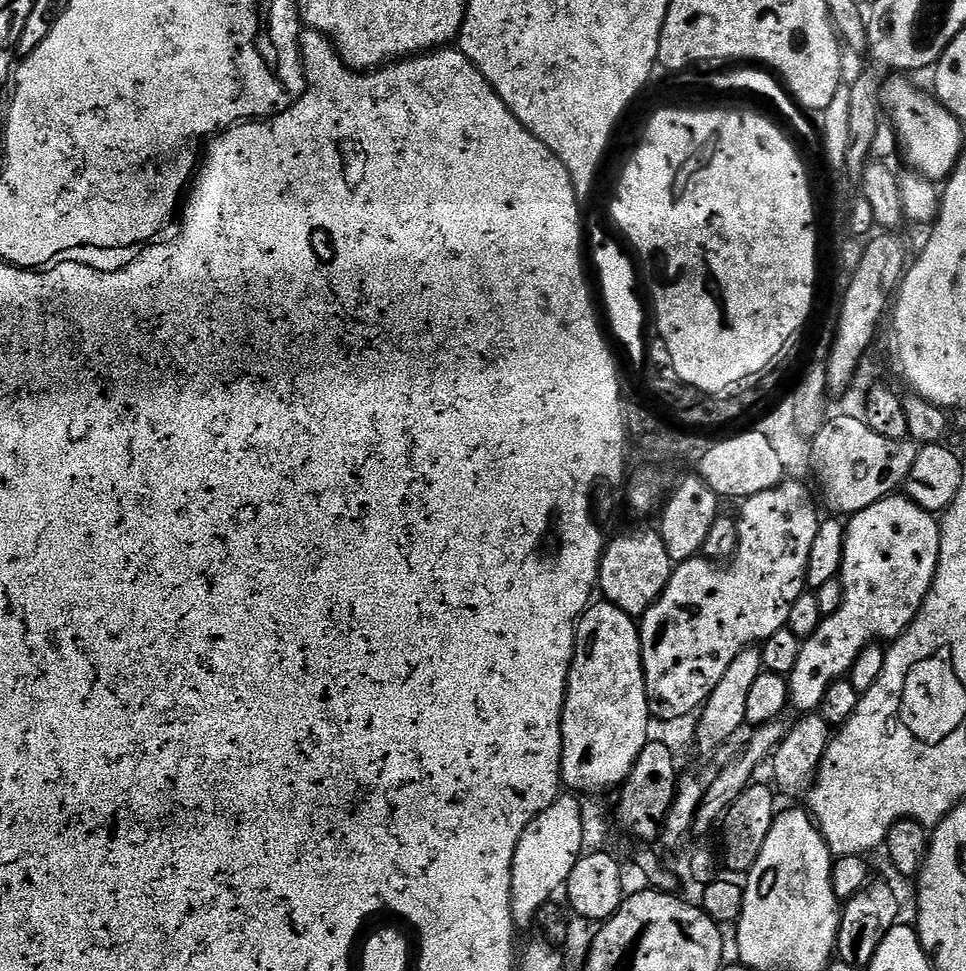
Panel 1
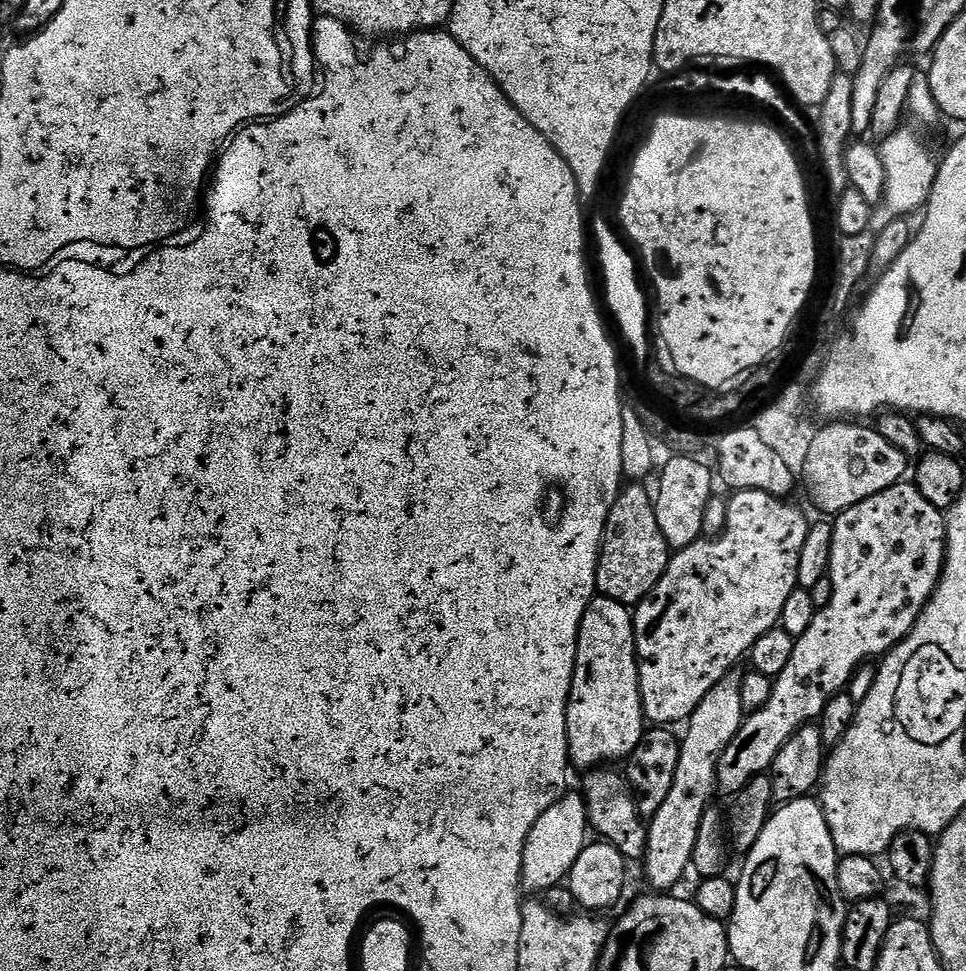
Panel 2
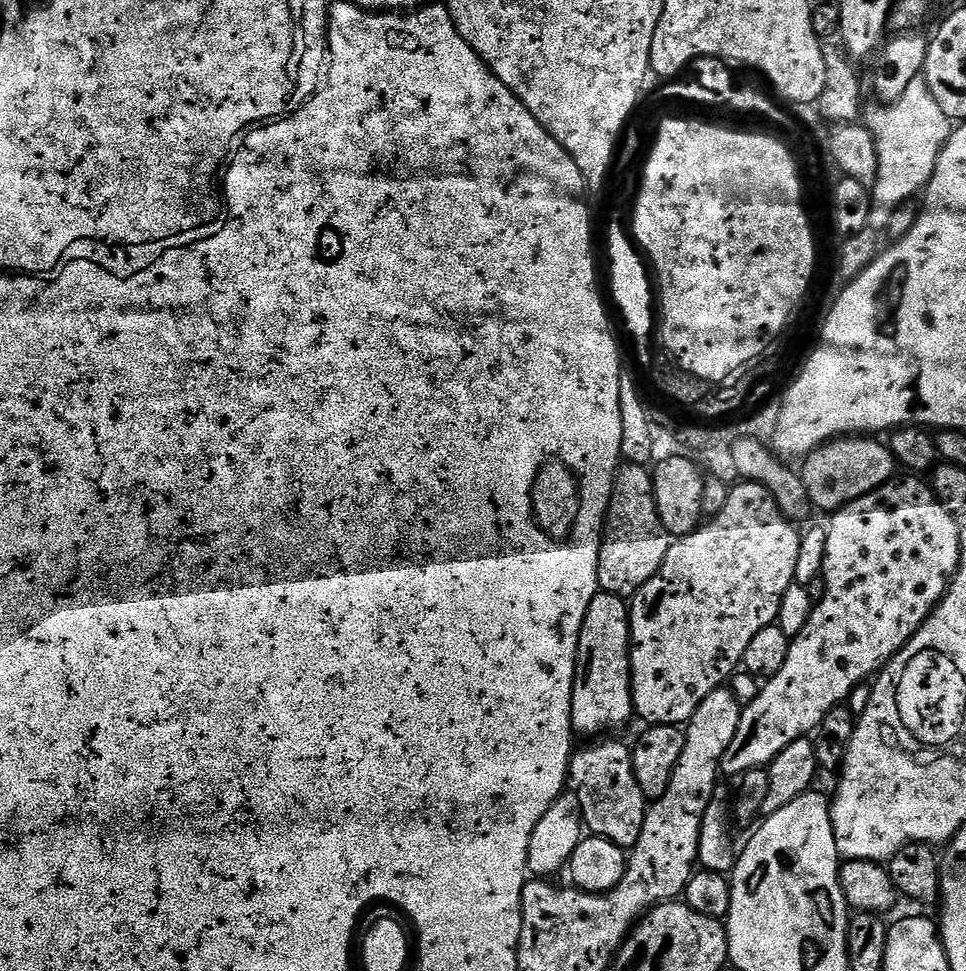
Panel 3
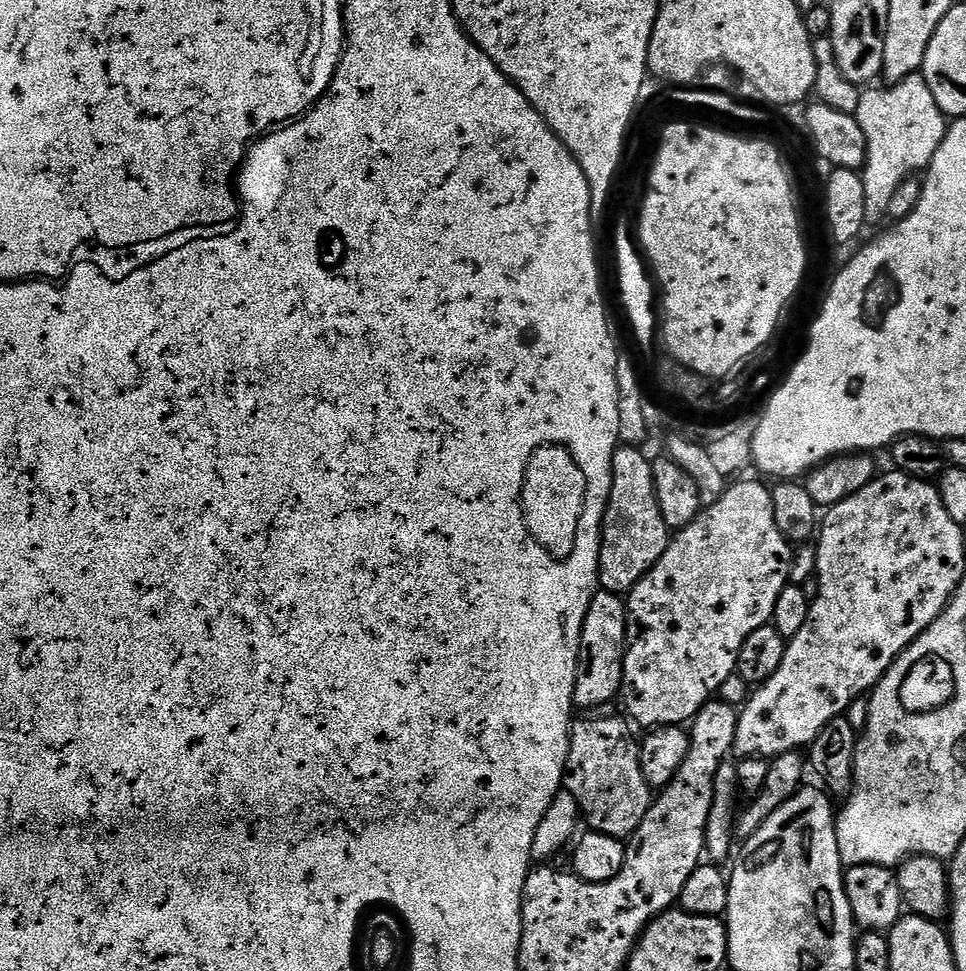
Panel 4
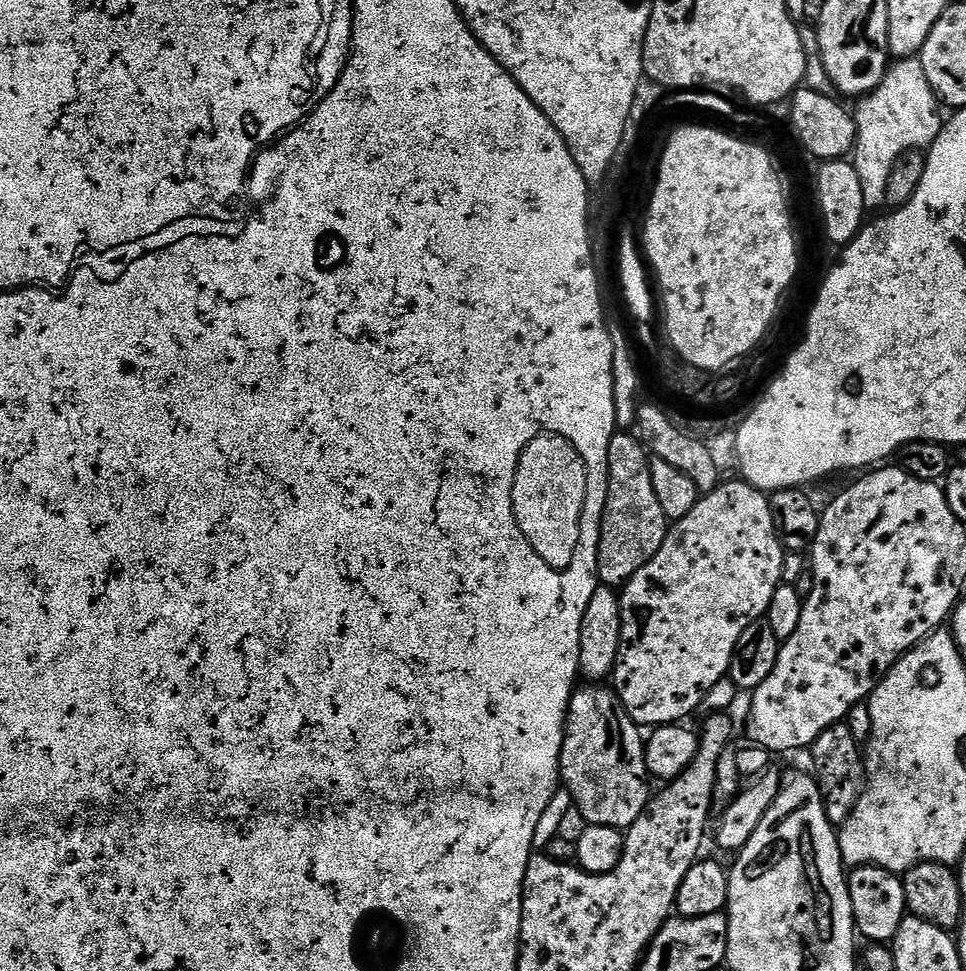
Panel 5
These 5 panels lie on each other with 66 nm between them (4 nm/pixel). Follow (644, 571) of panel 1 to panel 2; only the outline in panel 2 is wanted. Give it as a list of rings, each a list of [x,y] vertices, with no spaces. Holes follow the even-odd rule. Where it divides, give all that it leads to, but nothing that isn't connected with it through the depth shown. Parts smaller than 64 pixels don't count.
[[[640,482],[621,487],[620,497],[610,510],[604,527],[604,543],[600,546],[596,567],[597,593],[629,606],[640,604],[642,598],[658,586],[658,578],[662,578],[670,559],[666,538],[662,538],[662,530],[658,530],[653,493],[643,487],[645,485]]]

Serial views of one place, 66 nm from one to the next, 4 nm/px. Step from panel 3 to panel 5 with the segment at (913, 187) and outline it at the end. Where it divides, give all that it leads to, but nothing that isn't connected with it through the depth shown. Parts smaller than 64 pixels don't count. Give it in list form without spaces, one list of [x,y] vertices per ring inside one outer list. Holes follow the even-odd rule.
[[[900,58],[889,67],[875,91],[859,99],[860,104],[854,108],[856,117],[856,146],[851,164],[858,170],[858,182],[862,182],[862,194],[866,198],[882,198],[886,194],[886,186],[890,186],[890,174],[896,169],[896,163],[902,154],[917,150],[927,150],[938,138],[942,127],[940,111],[942,105],[936,99],[936,92],[930,86],[930,78],[926,78],[926,70],[919,58]]]

